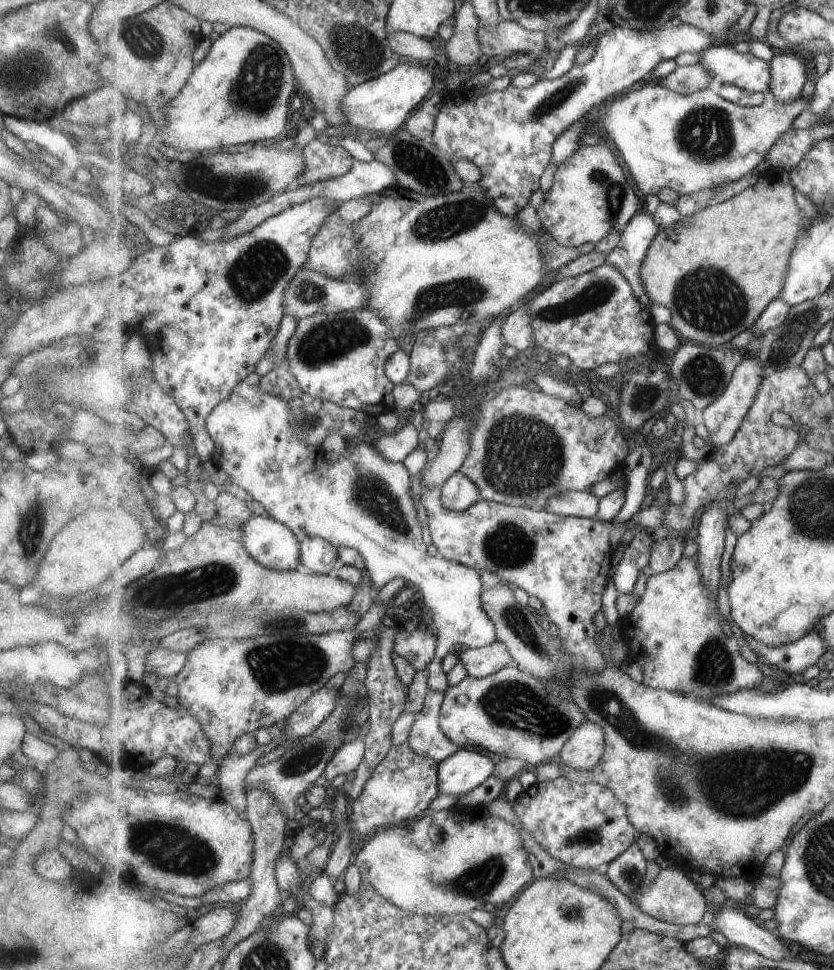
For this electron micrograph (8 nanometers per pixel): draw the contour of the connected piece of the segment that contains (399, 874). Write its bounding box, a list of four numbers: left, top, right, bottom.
[355,806,536,916]

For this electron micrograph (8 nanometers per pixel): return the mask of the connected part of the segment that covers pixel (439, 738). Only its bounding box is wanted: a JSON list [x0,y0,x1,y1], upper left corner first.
[408,690,461,764]

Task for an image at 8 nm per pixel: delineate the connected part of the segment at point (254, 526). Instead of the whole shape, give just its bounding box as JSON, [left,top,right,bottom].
[241,515,302,571]

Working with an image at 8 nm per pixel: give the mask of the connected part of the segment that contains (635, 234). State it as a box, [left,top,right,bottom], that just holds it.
[606,209,660,310]

